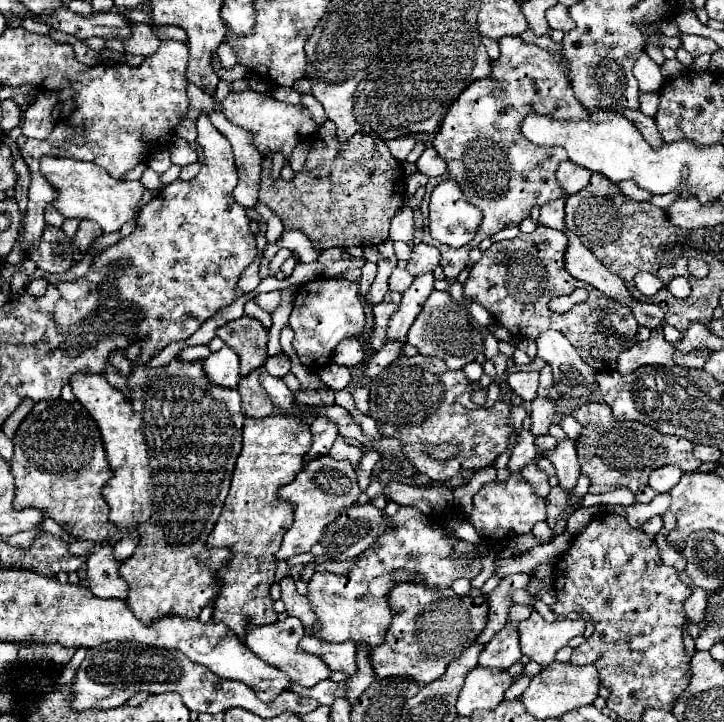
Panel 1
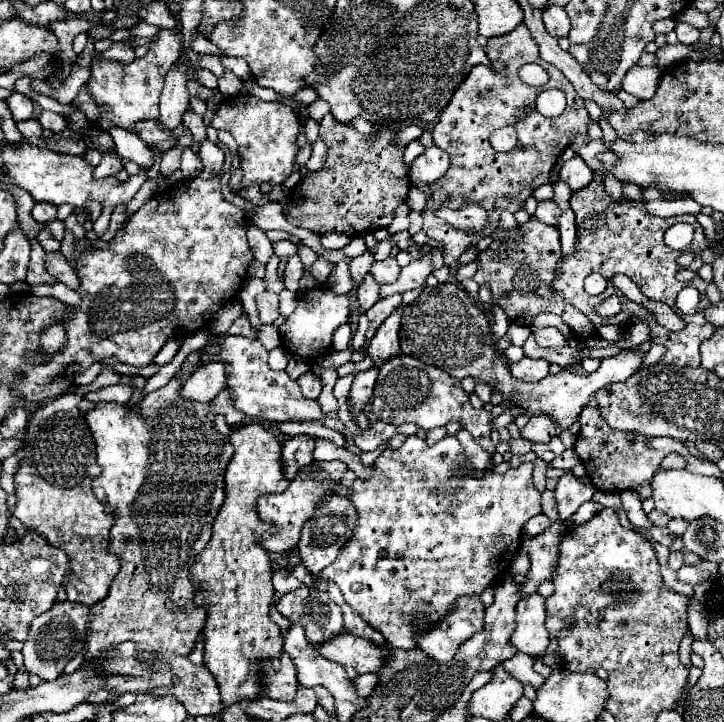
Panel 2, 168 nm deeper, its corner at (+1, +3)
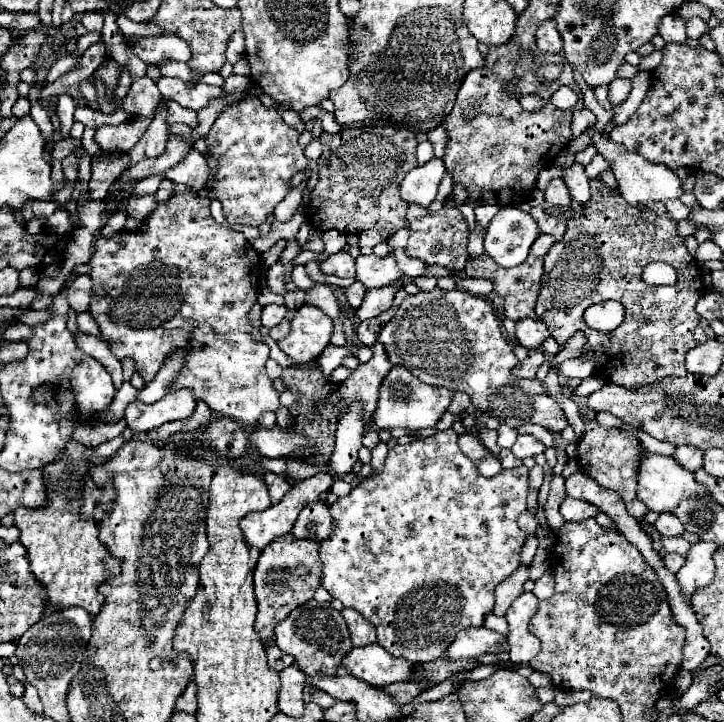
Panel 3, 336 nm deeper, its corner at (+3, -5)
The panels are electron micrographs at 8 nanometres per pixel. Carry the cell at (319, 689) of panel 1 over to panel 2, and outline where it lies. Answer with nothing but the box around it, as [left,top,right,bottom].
[354,673,378,697]

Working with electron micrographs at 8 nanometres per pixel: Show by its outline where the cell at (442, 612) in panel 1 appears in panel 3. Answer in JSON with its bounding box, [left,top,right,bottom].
[446,627,508,659]

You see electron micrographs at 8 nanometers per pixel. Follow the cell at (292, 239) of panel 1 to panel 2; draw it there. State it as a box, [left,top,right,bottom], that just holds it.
[322,233,352,249]

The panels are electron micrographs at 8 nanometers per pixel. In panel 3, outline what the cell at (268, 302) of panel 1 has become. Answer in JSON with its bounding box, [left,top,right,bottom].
[262,305,286,329]

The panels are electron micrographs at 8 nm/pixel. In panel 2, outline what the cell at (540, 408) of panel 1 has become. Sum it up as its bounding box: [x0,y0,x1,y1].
[520,415,556,443]

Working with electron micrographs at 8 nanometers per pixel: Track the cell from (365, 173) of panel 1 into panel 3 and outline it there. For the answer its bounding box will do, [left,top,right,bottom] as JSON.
[306,127,418,237]

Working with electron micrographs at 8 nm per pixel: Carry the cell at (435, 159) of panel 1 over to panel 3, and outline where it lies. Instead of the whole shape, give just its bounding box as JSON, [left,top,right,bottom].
[400,157,446,207]

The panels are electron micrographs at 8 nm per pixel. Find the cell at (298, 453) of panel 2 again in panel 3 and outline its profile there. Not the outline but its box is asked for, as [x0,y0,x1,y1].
[264,471,292,503]

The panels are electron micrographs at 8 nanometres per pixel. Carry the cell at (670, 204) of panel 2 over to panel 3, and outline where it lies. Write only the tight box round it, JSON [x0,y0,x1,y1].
[592,133,684,207]

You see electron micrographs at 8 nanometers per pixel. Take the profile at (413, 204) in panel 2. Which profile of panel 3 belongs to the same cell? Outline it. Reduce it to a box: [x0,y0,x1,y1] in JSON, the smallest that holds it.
[406,203,468,271]

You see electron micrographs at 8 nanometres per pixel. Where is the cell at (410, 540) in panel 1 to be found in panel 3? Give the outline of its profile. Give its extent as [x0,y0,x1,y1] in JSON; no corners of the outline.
[320,429,528,663]

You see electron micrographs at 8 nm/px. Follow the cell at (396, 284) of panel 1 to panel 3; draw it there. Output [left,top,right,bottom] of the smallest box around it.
[356,255,400,289]

